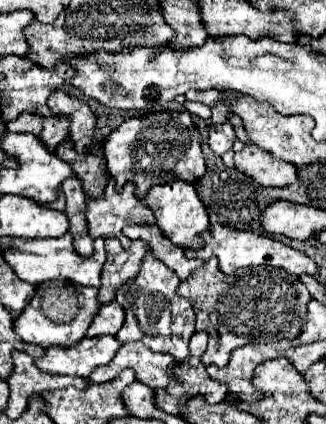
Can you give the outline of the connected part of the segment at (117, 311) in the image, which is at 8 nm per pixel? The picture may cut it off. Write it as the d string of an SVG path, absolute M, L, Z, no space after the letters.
M112 301L110 305L102 305L102 309L98 311L98 317L94 317L86 337L116 335L122 325L124 325L124 309L118 301Z

